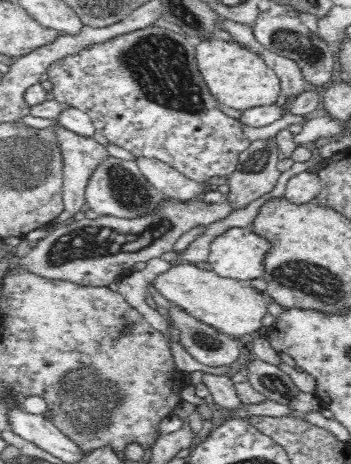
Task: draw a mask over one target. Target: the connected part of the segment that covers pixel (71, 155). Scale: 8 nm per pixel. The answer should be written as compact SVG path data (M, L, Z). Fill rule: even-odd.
M59 124L55 125L55 134L57 134L58 148L61 149L62 155L62 189L63 195L62 199L64 202L64 210L56 217L52 222L53 227L63 220L73 217L77 212L81 211L83 205L87 204L85 201L85 191L86 185L93 173L93 170L101 163L107 156L109 152L104 145L99 144L92 137L82 137L77 133L68 132Z

